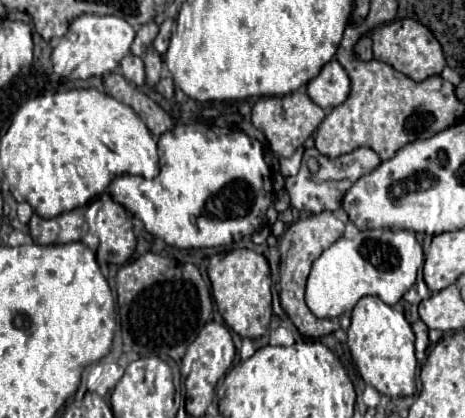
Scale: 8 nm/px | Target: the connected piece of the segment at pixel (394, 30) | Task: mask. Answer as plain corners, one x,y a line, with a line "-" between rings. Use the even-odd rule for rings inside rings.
403,18
403,20
383,24
383,26
375,28
371,38
373,38
375,60
391,64
395,70
403,72
405,76
409,76
417,82
429,78
429,76
437,76
445,68
445,56
443,56
441,44
423,24
419,24
413,18

